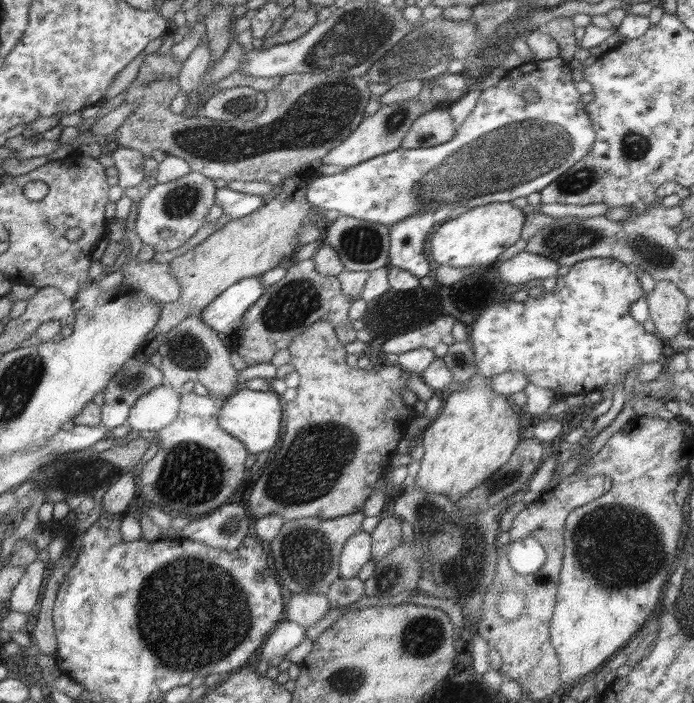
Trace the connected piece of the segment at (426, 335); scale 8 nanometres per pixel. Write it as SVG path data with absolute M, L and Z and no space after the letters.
M439 316L419 330L389 338L387 342L383 342L383 352L401 354L409 350L427 348L432 350L435 357L443 358L449 346L454 343L451 327L455 322L457 321L451 316Z

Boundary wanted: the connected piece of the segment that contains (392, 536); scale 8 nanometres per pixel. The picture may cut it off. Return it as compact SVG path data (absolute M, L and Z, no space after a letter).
M394 515L380 520L378 526L370 533L371 551L370 560L377 562L382 560L395 546L401 542L401 520Z

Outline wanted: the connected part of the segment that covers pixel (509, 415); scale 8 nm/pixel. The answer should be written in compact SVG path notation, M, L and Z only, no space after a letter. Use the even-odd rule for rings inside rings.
M475 372L464 384L462 390L449 394L443 407L439 408L437 415L423 428L421 444L424 453L413 487L421 488L427 494L443 494L454 501L461 498L463 494L467 494L477 484L481 484L485 478L491 476L492 472L507 462L512 450L524 437L519 432L517 412L518 407L507 396L495 394L489 388L489 378Z

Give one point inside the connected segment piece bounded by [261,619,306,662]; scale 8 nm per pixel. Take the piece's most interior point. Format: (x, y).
(286, 635)

